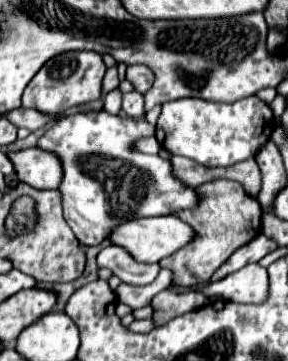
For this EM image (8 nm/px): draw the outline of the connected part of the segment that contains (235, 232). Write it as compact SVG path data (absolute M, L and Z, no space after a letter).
M218 179L210 181L198 187L198 193L202 195L202 203L194 207L194 211L178 211L176 215L190 223L198 231L198 239L194 243L188 243L186 249L176 251L174 255L162 259L160 267L168 267L174 273L174 283L184 287L194 287L200 283L208 283L214 271L242 245L252 241L260 233L260 215L262 207L260 203L250 197L240 183Z

